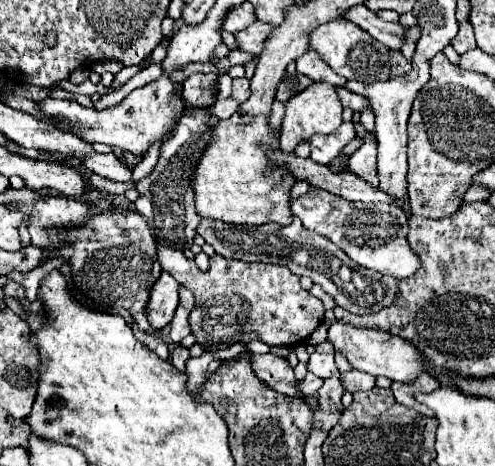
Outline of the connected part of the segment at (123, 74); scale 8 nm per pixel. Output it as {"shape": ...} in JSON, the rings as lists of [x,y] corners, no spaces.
{"shape":[[[138,65],[124,67],[117,75],[115,75],[115,80],[110,86],[110,92],[118,90],[121,88],[130,78],[135,76],[141,68]]]}

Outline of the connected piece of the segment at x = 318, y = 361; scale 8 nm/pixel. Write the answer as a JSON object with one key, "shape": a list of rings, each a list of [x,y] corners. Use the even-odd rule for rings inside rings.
{"shape":[[[313,353],[309,359],[309,371],[315,373],[319,379],[327,379],[331,375],[335,375],[339,369],[335,365],[333,355],[321,355],[321,353]]]}

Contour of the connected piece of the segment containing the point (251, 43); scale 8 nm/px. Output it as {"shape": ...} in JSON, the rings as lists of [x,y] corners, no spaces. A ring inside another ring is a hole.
{"shape":[[[255,21],[253,25],[249,25],[243,31],[235,33],[235,41],[237,41],[237,49],[251,53],[251,55],[259,55],[263,49],[263,43],[267,39],[267,33],[271,33],[273,25],[263,25],[261,21]]]}

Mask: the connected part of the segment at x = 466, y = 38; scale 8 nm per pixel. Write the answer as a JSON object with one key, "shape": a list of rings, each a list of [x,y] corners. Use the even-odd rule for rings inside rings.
{"shape":[[[461,21],[459,23],[459,33],[457,33],[457,37],[455,37],[455,41],[451,45],[457,49],[457,53],[465,53],[465,51],[477,47],[469,21]]]}

